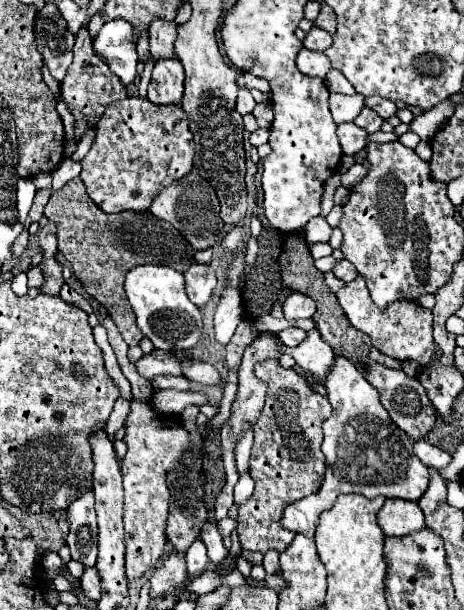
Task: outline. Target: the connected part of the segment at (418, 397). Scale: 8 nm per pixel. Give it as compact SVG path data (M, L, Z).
M369 362L369 368L361 368L361 372L363 372L365 380L369 380L369 384L373 384L379 390L381 404L385 406L389 416L395 420L395 424L403 432L409 432L409 436L415 442L423 440L435 424L435 412L429 412L435 408L433 408L431 400L427 398L425 388L419 384L419 380L415 376L407 376L403 370L391 370L383 364L377 364L377 362Z

